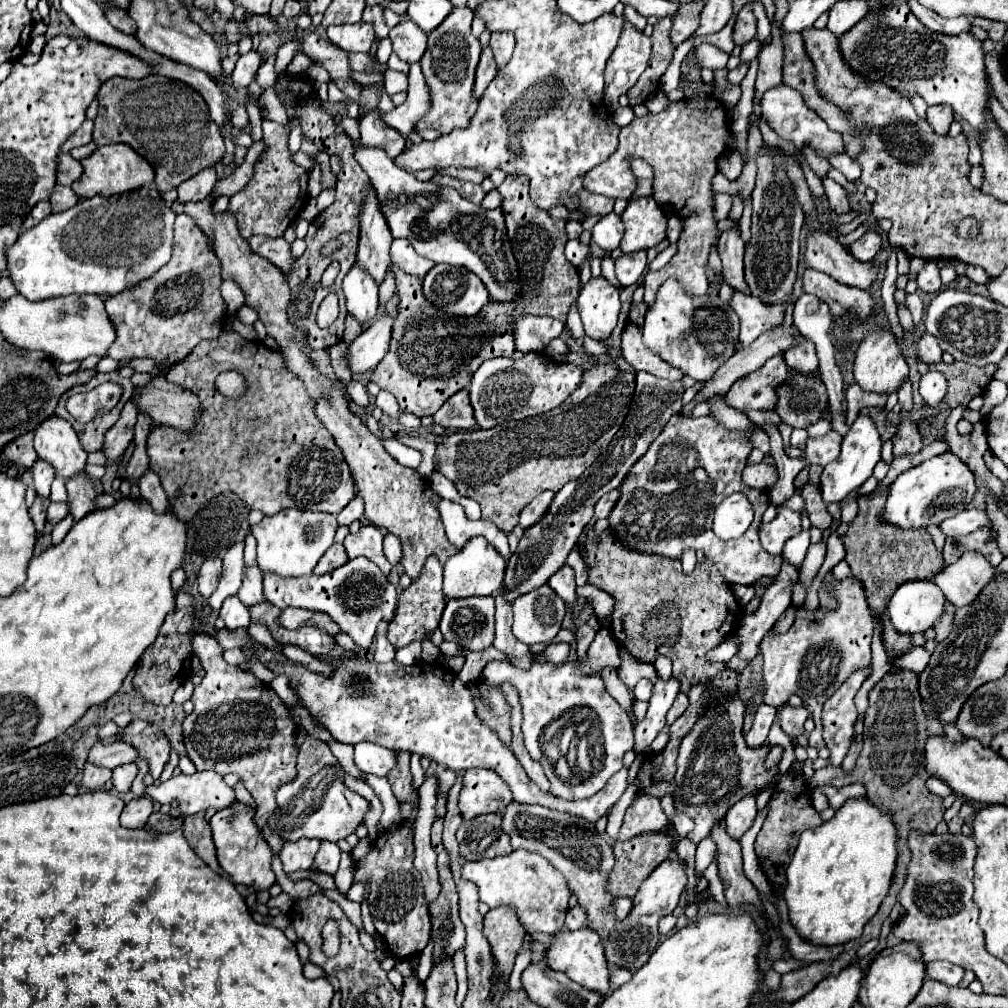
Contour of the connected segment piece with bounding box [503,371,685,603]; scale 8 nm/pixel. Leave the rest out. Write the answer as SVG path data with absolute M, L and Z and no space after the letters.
M645 371L637 373L635 395L633 395L627 419L625 419L629 423L623 423L623 427L617 431L617 435L609 443L607 451L599 455L599 459L591 467L587 467L587 471L579 479L567 483L559 493L555 493L555 499L547 515L537 525L525 531L523 539L519 541L517 551L511 555L507 563L507 571L505 571L505 581L503 581L503 591L507 599L511 599L511 603L519 595L525 595L527 591L533 591L535 587L545 585L549 577L565 565L569 551L575 547L583 527L593 517L591 511L595 503L607 491L623 483L623 479L627 477L627 471L631 471L635 461L639 461L647 453L647 447L651 445L651 441L659 437L659 431L663 429L663 425L667 425L667 421L681 411L683 393L685 393L685 387L681 381L671 383L667 379L653 377Z

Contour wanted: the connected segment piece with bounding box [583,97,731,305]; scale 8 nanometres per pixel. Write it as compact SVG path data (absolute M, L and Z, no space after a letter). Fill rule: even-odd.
M705 97L705 99L681 99L677 103L669 103L665 107L665 111L661 113L645 115L645 117L635 117L629 125L621 127L621 133L619 133L619 147L615 151L615 155L611 155L609 161L601 163L599 167L591 169L583 183L589 191L593 193L601 193L601 195L607 195L611 199L629 199L631 193L635 191L637 187L637 181L629 169L629 157L639 157L647 163L651 163L651 167L655 169L655 183L653 183L653 199L659 203L659 205L673 205L675 213L681 217L683 221L683 231L681 231L681 237L679 237L679 243L677 243L677 253L673 255L673 259L659 271L653 271L653 273L647 273L645 275L645 303L653 305L655 303L655 293L657 289L663 285L665 279L669 277L677 277L679 283L683 285L683 289L689 293L689 295L707 295L709 293L709 279L707 279L707 259L709 259L709 251L711 247L717 245L717 237L721 235L719 229L717 229L717 219L713 215L713 231L709 231L709 205L713 205L715 209L715 203L713 203L713 189L711 189L711 181L713 177L717 175L717 161L719 157L727 151L727 147L731 145L731 131L729 131L729 123L727 123L727 111L723 107L721 101L713 99L713 97Z

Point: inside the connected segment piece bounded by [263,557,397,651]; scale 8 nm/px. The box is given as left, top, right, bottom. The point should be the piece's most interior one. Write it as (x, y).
(357, 596)

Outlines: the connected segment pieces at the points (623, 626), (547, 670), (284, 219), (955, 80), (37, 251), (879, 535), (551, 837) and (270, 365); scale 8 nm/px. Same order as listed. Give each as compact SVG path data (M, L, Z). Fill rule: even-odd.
M593 527L587 531L587 541L585 541L585 553L581 553L583 561L589 567L589 585L595 585L597 589L607 591L613 599L615 599L615 607L611 613L611 631L613 637L619 641L619 645L637 659L637 663L655 663L657 655L665 655L671 659L673 663L673 677L681 681L681 693L689 693L689 689L697 683L703 683L703 695L697 703L689 705L687 711L669 727L669 743L667 747L661 751L661 757L655 759L653 769L651 769L651 761L645 761L637 773L637 795L651 795L651 797L665 797L675 793L675 759L679 753L679 745L681 739L693 729L695 719L711 705L721 701L723 697L733 697L737 693L737 673L733 669L729 669L725 663L711 663L705 659L705 653L711 651L713 647L717 647L725 637L729 637L739 621L741 621L741 607L737 603L737 599L733 597L731 585L723 579L723 575L719 575L717 567L711 563L711 559L705 559L701 565L695 567L695 571L691 575L685 575L681 569L681 563L677 559L663 559L661 555L639 555L639 551L627 551L627 547L623 547L623 543L619 543L619 539L615 539L615 535L611 535L611 529L605 529L599 535L601 541L595 541L595 531ZM673 625L679 625L679 635L677 641L673 643Z
M491 661L481 675L487 683L509 681L517 687L523 703L525 747L529 755L543 765L555 797L565 801L593 797L605 787L607 779L623 767L623 755L633 749L633 725L621 705L607 693L599 675L581 677L577 661L561 667L553 663L533 663L529 671L521 671L507 661ZM565 727L575 727L575 737L581 741L575 765L569 765L567 753L559 749Z
M263 121L263 141L267 149L255 163L253 177L249 183L229 199L227 211L235 211L239 219L239 233L249 239L253 235L283 237L285 229L297 221L301 207L307 201L307 179L309 173L293 163L293 153L289 151L288 138L290 126L280 125L275 121Z
M889 3L883 5L877 13L865 15L851 31L839 37L839 51L843 55L843 61L855 71L857 75L881 81L887 87L899 91L905 99L911 99L911 95L921 95L927 105L951 105L957 115L961 115L965 121L969 121L975 129L985 129L985 109L989 107L987 99L987 75L985 75L985 63L983 63L983 49L981 41L973 37L971 33L963 35L939 35L933 31L927 31L915 15L911 15L911 9L907 3Z
M149 191L81 199L73 209L49 215L37 223L37 227L21 233L19 239L5 249L9 279L29 301L43 301L71 293L97 293L103 297L117 295L123 289L129 289L135 283L151 277L167 263L167 259L171 259L175 217L177 215L165 205L161 195Z
M877 489L871 495L859 499L859 515L851 521L847 535L843 537L851 571L865 587L871 609L885 609L887 597L895 593L895 589L913 579L933 579L939 571L943 571L943 555L935 549L935 543L927 531L921 529L899 529L887 523L881 523L881 507L887 501L887 489Z
M513 801L505 811L499 811L503 815L503 831L507 831L511 835L511 845L515 849L527 849L531 853L539 853L545 859L551 861L551 865L561 871L569 883L571 893L575 893L579 897L579 905L583 905L587 909L587 925L603 935L609 935L617 923L617 919L613 917L613 907L611 907L611 895L607 893L607 875L613 869L613 849L605 843L605 839L595 831L595 825L589 821L583 821L579 817L573 815L565 815L559 811L551 811L547 807L539 807L539 805L521 805L517 801Z
M223 331L219 339L201 341L185 361L173 365L167 379L199 395L203 411L203 417L191 433L181 433L179 429L159 425L151 429L147 439L151 469L159 473L163 489L169 501L173 501L175 513L179 515L179 519L183 519L183 523L191 521L205 501L225 491L239 495L239 499L245 501L251 509L259 509L265 515L275 515L281 509L289 507L335 515L355 497L355 479L351 475L351 469L347 467L331 433L315 417L315 399L311 399L303 383L299 383L299 379L295 379L295 375L287 371L287 365L283 363L283 355L279 355L279 351L271 351L265 345L245 341L239 333ZM231 369L245 375L249 385L247 393L237 401L223 397L219 391L215 391L213 385L219 373ZM289 433L305 435L305 441L283 441L281 437L289 437Z

